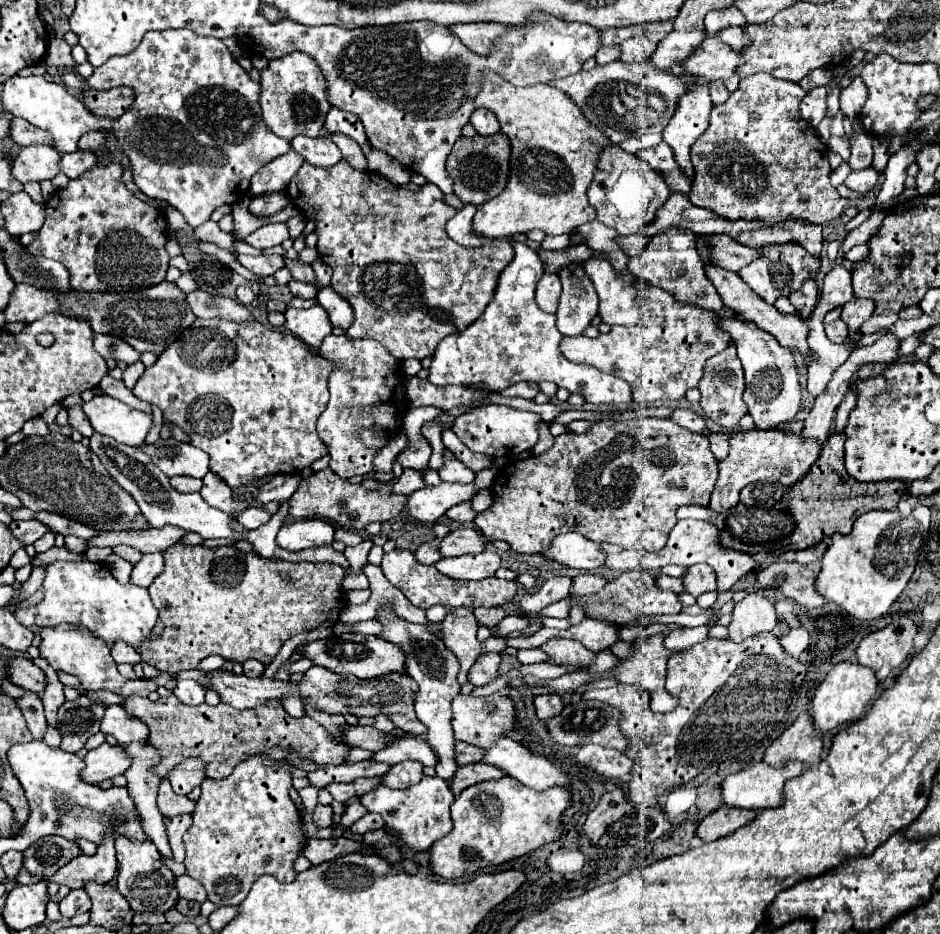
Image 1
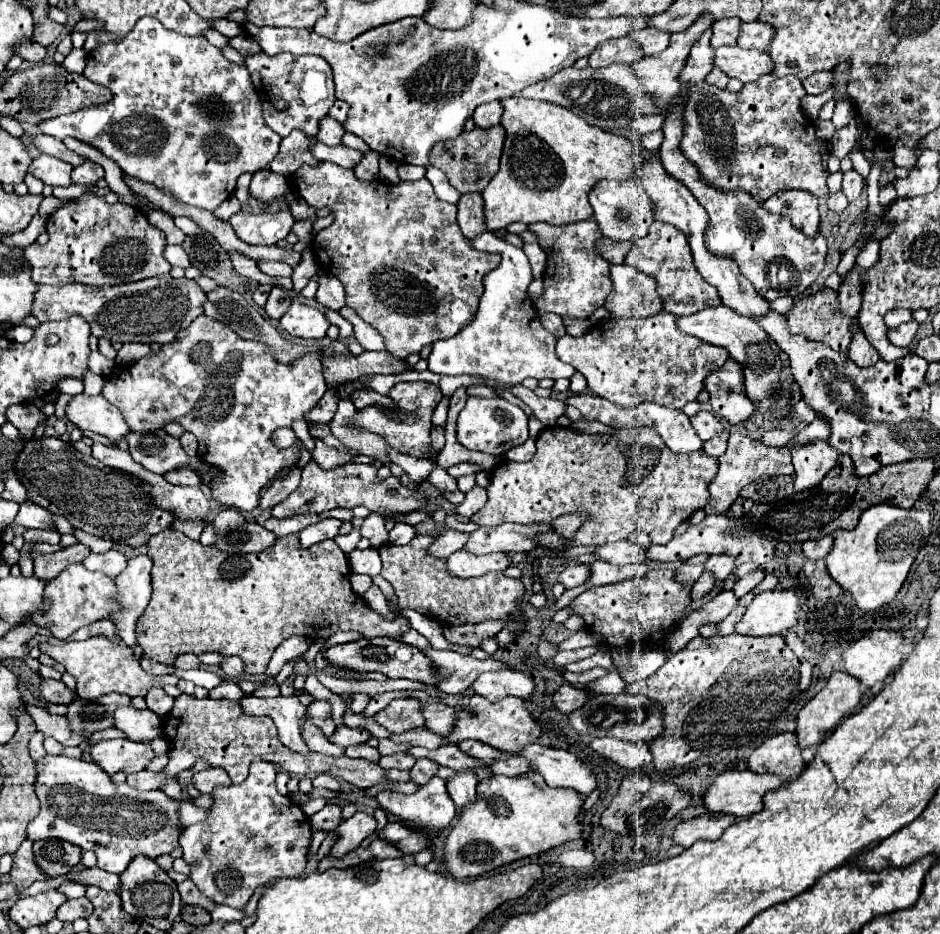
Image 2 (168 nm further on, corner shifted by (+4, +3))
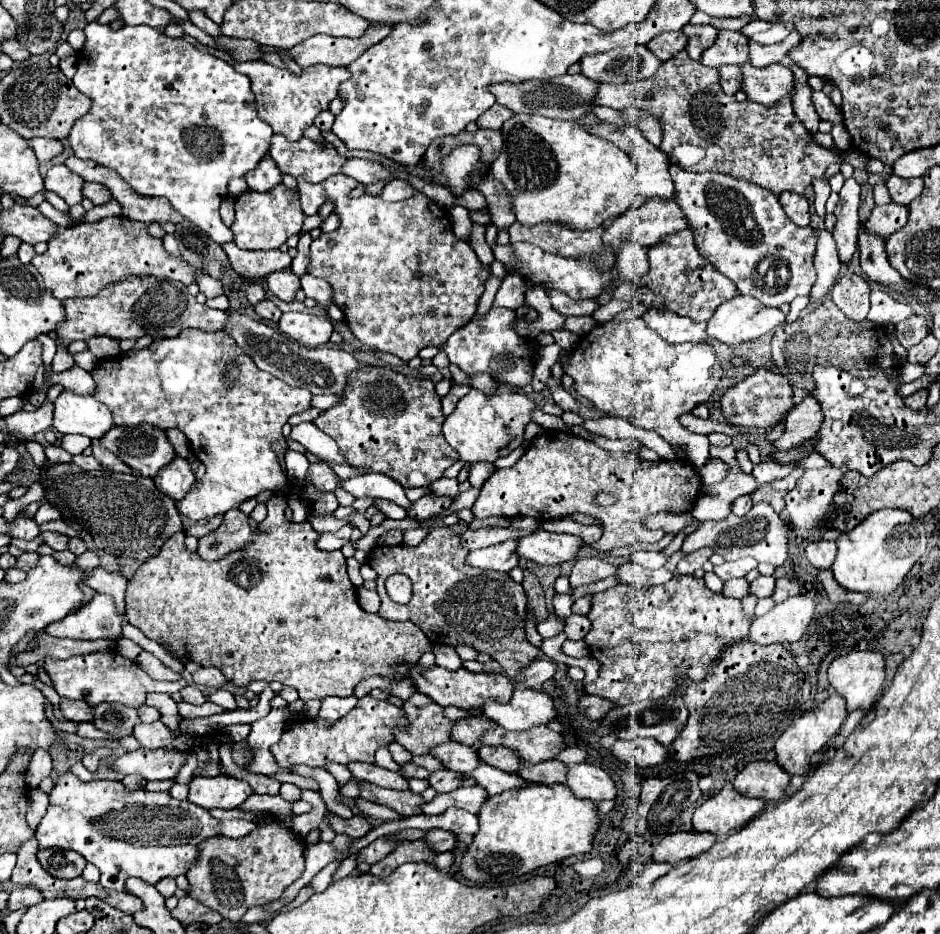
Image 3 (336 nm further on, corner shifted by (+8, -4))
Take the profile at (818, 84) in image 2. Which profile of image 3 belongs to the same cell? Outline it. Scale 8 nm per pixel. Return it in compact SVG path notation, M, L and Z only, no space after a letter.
M813 92L813 104L815 104L821 120L827 120L831 124L843 124L841 110L831 102L831 98L825 92Z

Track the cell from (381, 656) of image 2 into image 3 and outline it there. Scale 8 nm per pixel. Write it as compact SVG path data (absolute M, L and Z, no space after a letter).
M413 666L409 672L409 678L415 682L415 686L421 694L433 698L443 708L455 706L455 708L471 710L471 708L481 708L487 700L495 700L499 704L505 704L507 700L511 700L513 690L515 690L515 684L505 674L489 674L489 672L475 674L475 672L465 670L465 668L445 670L445 668L435 666L431 670L421 670L419 666Z

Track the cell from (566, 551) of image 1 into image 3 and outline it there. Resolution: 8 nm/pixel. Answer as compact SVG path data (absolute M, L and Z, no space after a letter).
M633 552L631 562L637 562L645 568L661 568L667 562L667 556L663 552Z

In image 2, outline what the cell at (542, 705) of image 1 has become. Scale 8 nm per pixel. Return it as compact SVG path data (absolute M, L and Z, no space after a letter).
M573 685L559 687L551 697L553 707L561 713L571 713L573 709L579 709L583 703L587 703L587 699L589 699L589 693L583 689L575 689Z

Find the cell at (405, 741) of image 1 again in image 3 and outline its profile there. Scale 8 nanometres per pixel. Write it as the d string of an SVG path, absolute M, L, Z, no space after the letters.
M479 764L471 774L465 774L465 778L475 778L479 786L483 786L489 796L495 796L499 792L505 792L505 790L513 790L513 788L519 788L519 786L525 786L527 782L525 780L519 780L519 776L515 774L507 774L499 768L493 768L489 764Z

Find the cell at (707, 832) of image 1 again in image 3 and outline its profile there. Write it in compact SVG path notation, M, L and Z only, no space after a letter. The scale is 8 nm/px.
M675 832L665 836L653 852L655 862L669 862L677 864L679 860L691 860L697 854L707 852L715 842L711 834L699 832Z

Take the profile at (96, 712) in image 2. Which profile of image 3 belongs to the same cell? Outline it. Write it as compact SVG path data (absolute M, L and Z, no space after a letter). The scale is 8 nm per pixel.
M99 704L95 706L95 726L103 732L117 736L131 736L131 728L139 724L139 710L123 704Z

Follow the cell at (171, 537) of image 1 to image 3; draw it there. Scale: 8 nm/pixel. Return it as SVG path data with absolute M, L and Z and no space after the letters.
M217 514L217 516L213 516L207 524L195 524L195 538L207 536L207 534L213 532L215 528L219 528L221 522L223 522L223 514Z

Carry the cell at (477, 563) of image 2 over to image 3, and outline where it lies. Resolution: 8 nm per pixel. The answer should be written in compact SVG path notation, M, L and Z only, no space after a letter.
M505 540L483 550L473 550L467 556L467 564L481 570L491 568L497 572L509 572L519 564L519 556L515 556L515 540Z

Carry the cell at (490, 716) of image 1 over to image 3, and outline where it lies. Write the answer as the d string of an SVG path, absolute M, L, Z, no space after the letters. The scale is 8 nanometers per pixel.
M499 726L483 736L483 744L507 746L511 750L517 750L519 756L531 764L553 760L565 748L563 736L547 726L533 726L525 732L509 732Z

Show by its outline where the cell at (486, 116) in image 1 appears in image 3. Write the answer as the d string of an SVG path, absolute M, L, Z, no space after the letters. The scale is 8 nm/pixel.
M493 104L487 112L483 112L477 120L477 124L481 128L495 128L495 130L501 130L501 126L513 116L513 112L509 108L503 108L499 104Z

